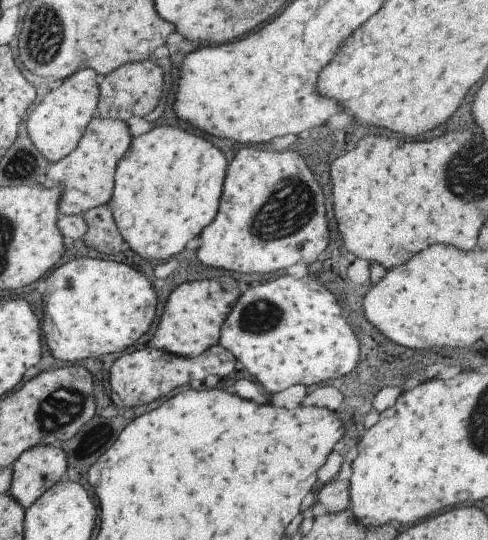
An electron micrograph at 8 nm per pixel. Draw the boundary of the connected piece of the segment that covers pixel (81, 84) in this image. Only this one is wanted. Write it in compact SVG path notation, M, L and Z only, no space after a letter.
M92 69L69 75L56 89L50 90L44 99L28 113L26 132L36 150L48 162L58 162L68 155L82 137L86 125L96 114L99 87Z

